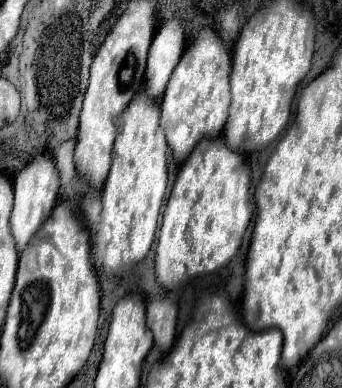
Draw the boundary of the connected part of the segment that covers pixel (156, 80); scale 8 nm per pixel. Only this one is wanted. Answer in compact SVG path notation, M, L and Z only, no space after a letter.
M172 18L158 28L148 54L144 92L148 92L152 100L158 100L164 94L164 88L176 64L180 62L182 52L184 52L184 32L180 20Z

